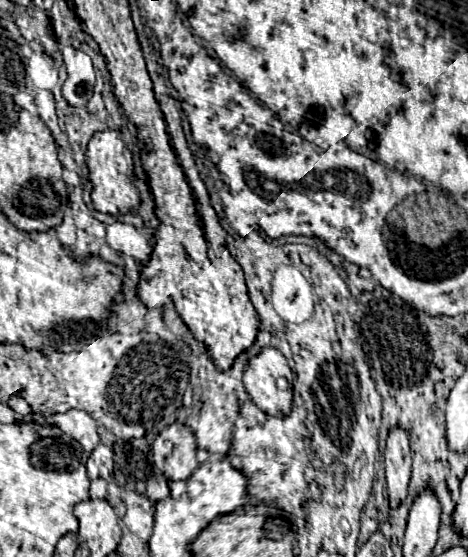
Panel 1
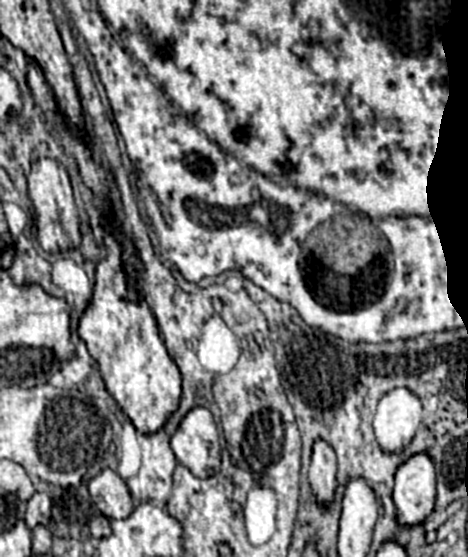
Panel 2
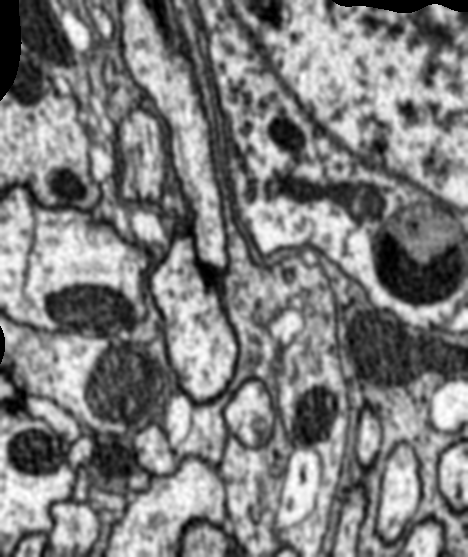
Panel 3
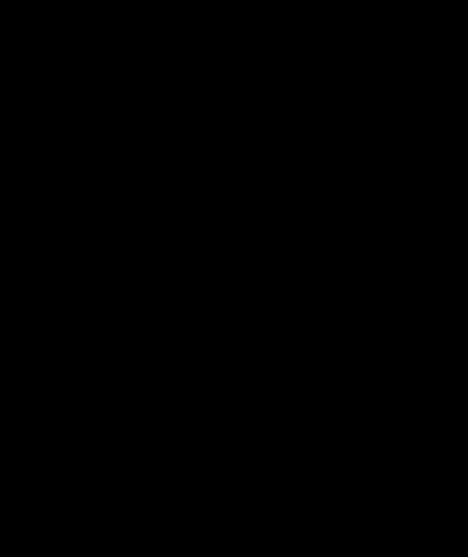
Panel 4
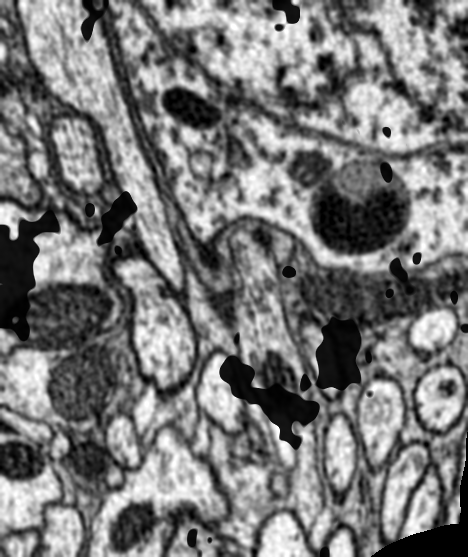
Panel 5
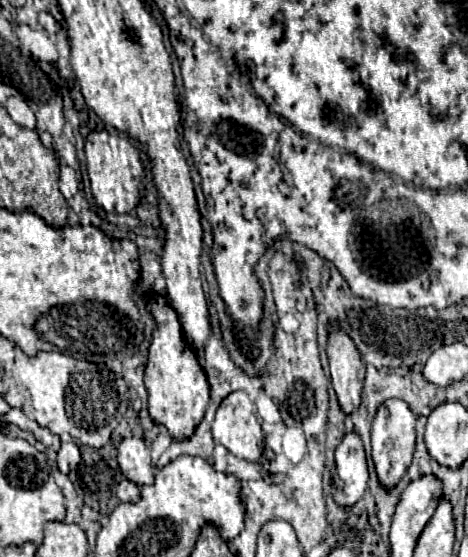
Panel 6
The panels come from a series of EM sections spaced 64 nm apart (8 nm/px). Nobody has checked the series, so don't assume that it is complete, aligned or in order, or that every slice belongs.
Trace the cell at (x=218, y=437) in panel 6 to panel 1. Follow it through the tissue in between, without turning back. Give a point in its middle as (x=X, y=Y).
(x=262, y=375)

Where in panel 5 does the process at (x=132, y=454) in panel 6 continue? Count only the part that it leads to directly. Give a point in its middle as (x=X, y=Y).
(x=120, y=441)

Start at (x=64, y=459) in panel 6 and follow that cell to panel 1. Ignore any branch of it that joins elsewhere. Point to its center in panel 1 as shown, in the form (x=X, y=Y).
(x=101, y=464)

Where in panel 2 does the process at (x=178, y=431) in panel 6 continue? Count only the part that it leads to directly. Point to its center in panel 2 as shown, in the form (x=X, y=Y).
(x=123, y=337)

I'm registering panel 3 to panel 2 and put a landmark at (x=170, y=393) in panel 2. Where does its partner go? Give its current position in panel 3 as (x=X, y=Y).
(x=228, y=357)

